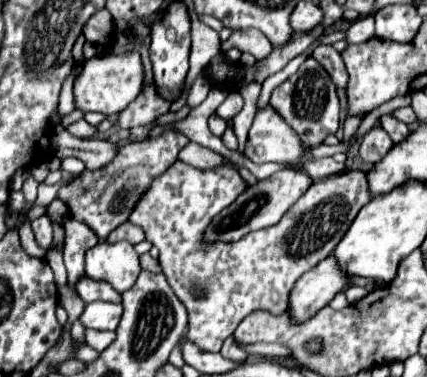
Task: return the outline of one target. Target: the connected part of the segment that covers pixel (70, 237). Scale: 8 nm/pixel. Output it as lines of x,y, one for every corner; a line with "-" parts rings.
72,219
64,221
64,229
64,265
68,269
68,285
74,287
78,277
84,273
84,253
98,243
98,237
92,233
92,229
88,229
88,225

